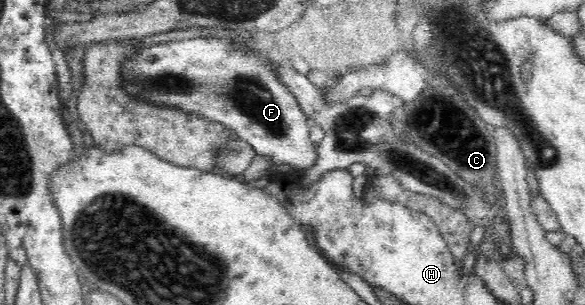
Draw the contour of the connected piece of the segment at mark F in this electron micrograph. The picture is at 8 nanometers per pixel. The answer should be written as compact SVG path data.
M200 37L200 38L193 38L193 39L185 39L181 41L171 41L171 42L165 42L165 43L163 42L163 43L155 44L155 45L149 46L148 48L143 48L141 52L137 52L136 54L131 54L131 56L129 56L129 60L121 64L121 75L123 75L123 82L121 83L125 84L125 88L127 88L127 92L131 92L131 94L127 94L127 95L133 95L133 97L137 97L137 99L145 99L145 101L151 101L151 103L155 103L155 105L163 105L167 107L177 107L181 109L181 111L185 111L187 113L193 113L195 115L199 115L199 117L205 117L205 119L219 122L225 125L225 127L235 131L238 134L238 138L240 138L241 140L244 140L245 142L247 142L247 144L250 144L255 149L256 154L260 154L263 156L269 156L272 159L273 164L289 164L290 166L297 168L298 171L305 170L306 168L313 166L316 163L316 160L318 159L318 149L315 148L315 145L313 145L313 142L311 141L311 139L309 139L310 125L309 125L308 117L302 111L302 108L299 106L299 103L297 102L296 96L290 91L290 88L287 88L286 85L283 84L282 81L278 79L278 72L276 72L276 66L274 66L275 56L273 55L273 53L269 53L269 55L267 55L262 50L257 49L256 44L258 40L259 39L257 38L255 39L255 37L251 39L250 41L245 41L243 39L240 39L239 37L235 39L232 39L230 37L221 37L221 38L202 38Z

